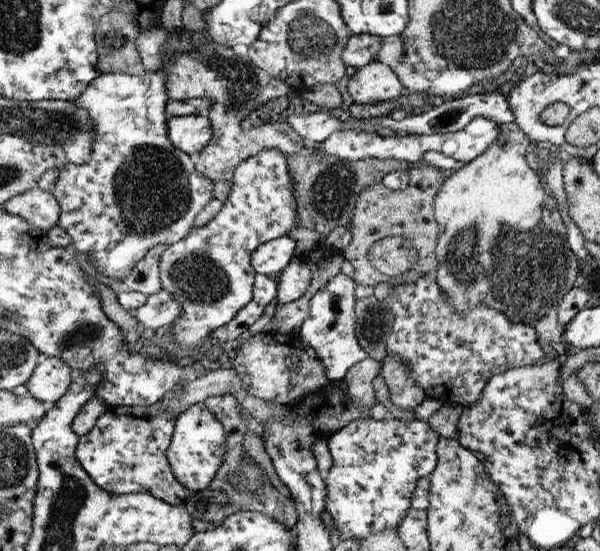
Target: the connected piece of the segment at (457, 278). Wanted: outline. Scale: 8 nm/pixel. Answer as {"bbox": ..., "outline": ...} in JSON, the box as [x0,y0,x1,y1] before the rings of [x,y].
{"bbox":[434,121,580,348],"outline":[[[515,121],[500,125],[499,134],[486,151],[478,154],[462,167],[459,166],[456,170],[446,173],[445,180],[435,195],[434,217],[439,226],[439,237],[436,246],[436,259],[439,260],[439,266],[436,268],[436,281],[444,294],[446,294],[450,306],[459,314],[473,310],[480,304],[486,304],[489,308],[503,312],[515,324],[525,324],[536,328],[536,332],[539,333],[539,337],[543,342],[564,342],[565,346],[569,348],[569,344],[566,344],[566,341],[563,340],[564,327],[560,325],[559,321],[559,304],[560,300],[572,290],[575,278],[578,278],[577,270],[580,270],[580,268],[577,268],[578,258],[567,242],[567,232],[565,232],[567,228],[565,228],[565,224],[561,220],[562,214],[557,209],[557,201],[555,201],[551,193],[545,194],[543,184],[539,182],[537,174],[533,174],[533,170],[525,162],[525,152],[529,148],[528,136],[525,136],[524,131]]]}

